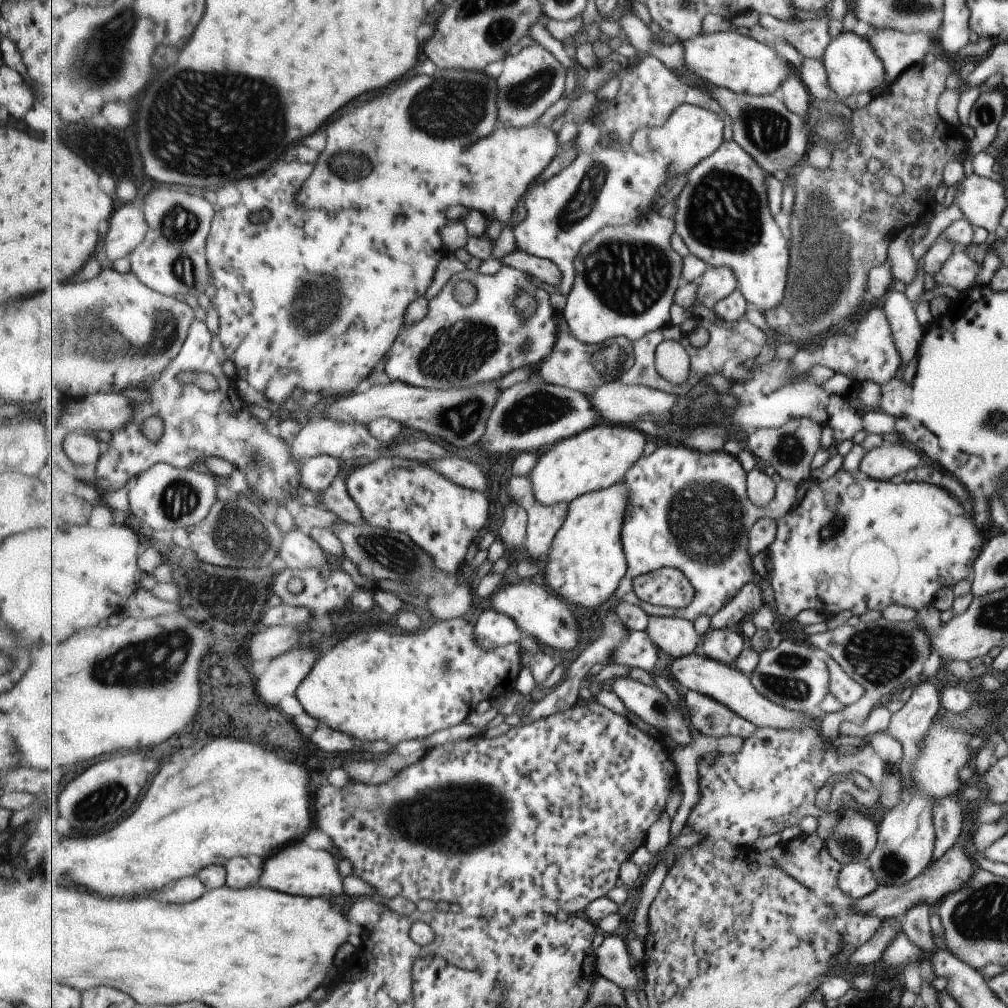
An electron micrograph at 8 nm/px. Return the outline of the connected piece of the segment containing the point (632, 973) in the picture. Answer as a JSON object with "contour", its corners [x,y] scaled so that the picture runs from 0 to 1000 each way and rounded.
{"contour":[[[604,927],[594,939],[593,956],[597,968],[612,974],[620,983],[633,983],[636,970],[627,958],[626,942],[615,929]]]}

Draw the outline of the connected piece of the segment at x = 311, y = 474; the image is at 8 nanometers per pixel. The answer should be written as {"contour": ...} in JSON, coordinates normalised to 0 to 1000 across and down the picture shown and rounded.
{"contour":[[[329,451],[307,454],[301,462],[301,484],[317,492],[323,488],[339,468],[341,458]]]}

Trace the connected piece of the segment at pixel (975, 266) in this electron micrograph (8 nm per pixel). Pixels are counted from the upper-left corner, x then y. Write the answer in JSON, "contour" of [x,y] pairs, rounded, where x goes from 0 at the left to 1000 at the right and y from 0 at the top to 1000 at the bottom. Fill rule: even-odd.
{"contour":[[[948,247],[937,260],[934,268],[925,274],[930,284],[944,285],[953,291],[967,282],[972,269],[973,262],[968,260],[965,251]]]}

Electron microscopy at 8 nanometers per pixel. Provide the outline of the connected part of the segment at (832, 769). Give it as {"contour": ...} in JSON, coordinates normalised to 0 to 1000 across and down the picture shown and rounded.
{"contour":[[[755,721],[747,731],[740,734],[740,740],[736,746],[730,748],[704,747],[698,750],[694,757],[697,787],[684,813],[684,818],[688,820],[688,824],[665,833],[666,837],[674,844],[673,848],[676,844],[695,835],[705,840],[716,834],[724,834],[730,839],[746,839],[758,829],[776,827],[785,819],[793,818],[800,810],[812,812],[815,807],[815,803],[810,800],[810,788],[819,776],[827,778],[824,785],[824,794],[820,802],[823,804],[822,807],[827,807],[830,812],[833,812],[843,803],[839,801],[837,794],[835,794],[837,788],[845,790],[851,798],[863,801],[870,798],[877,767],[888,763],[877,757],[863,738],[859,739],[855,746],[849,749],[831,750],[830,742],[825,737],[815,734],[811,725],[808,722],[783,725]]]}

